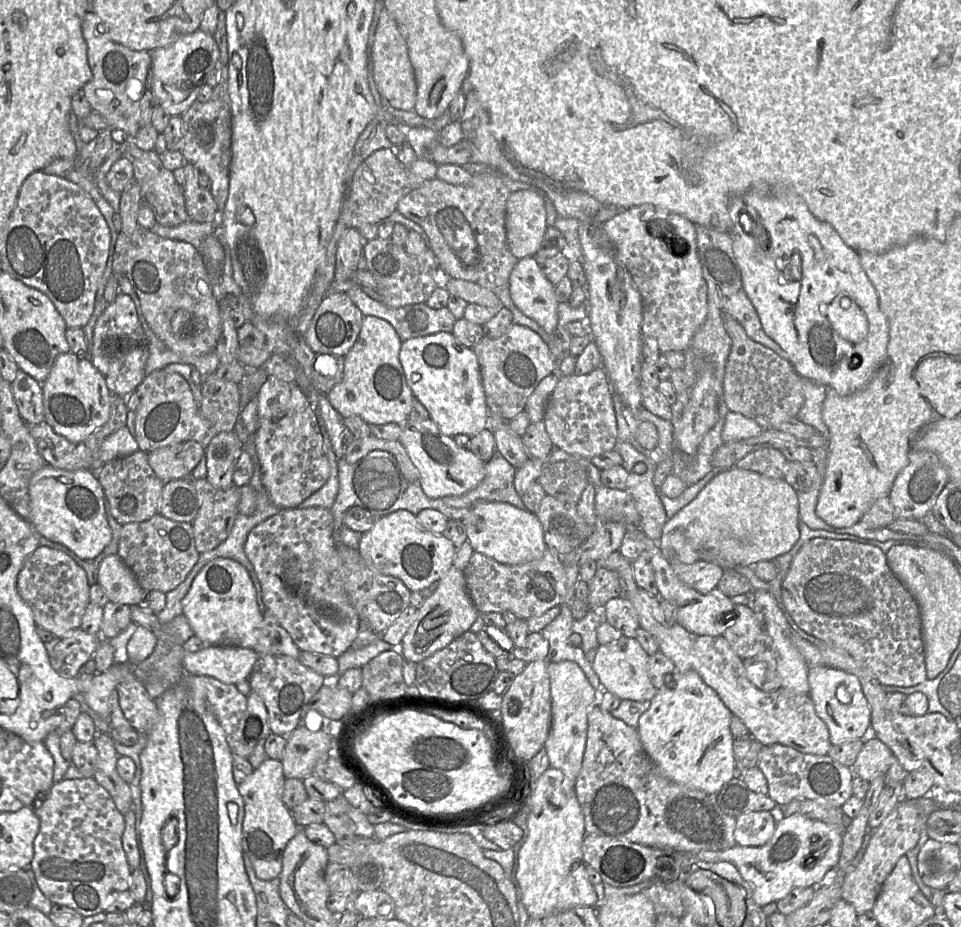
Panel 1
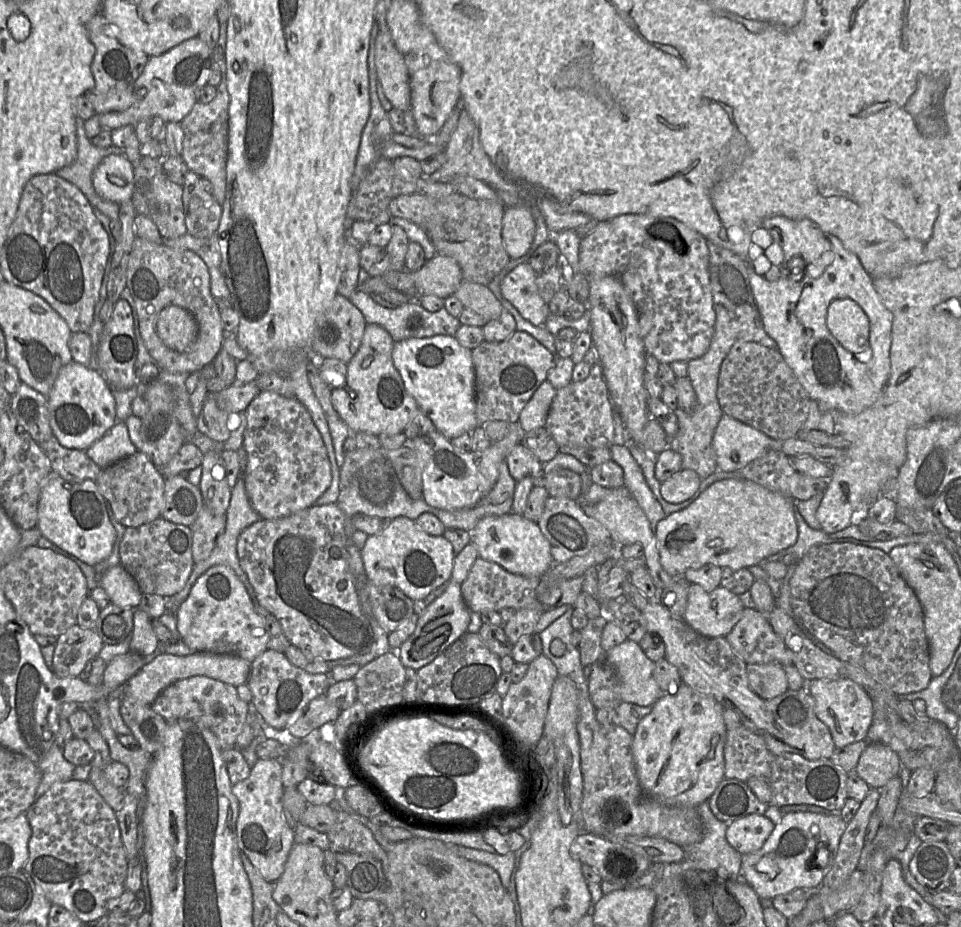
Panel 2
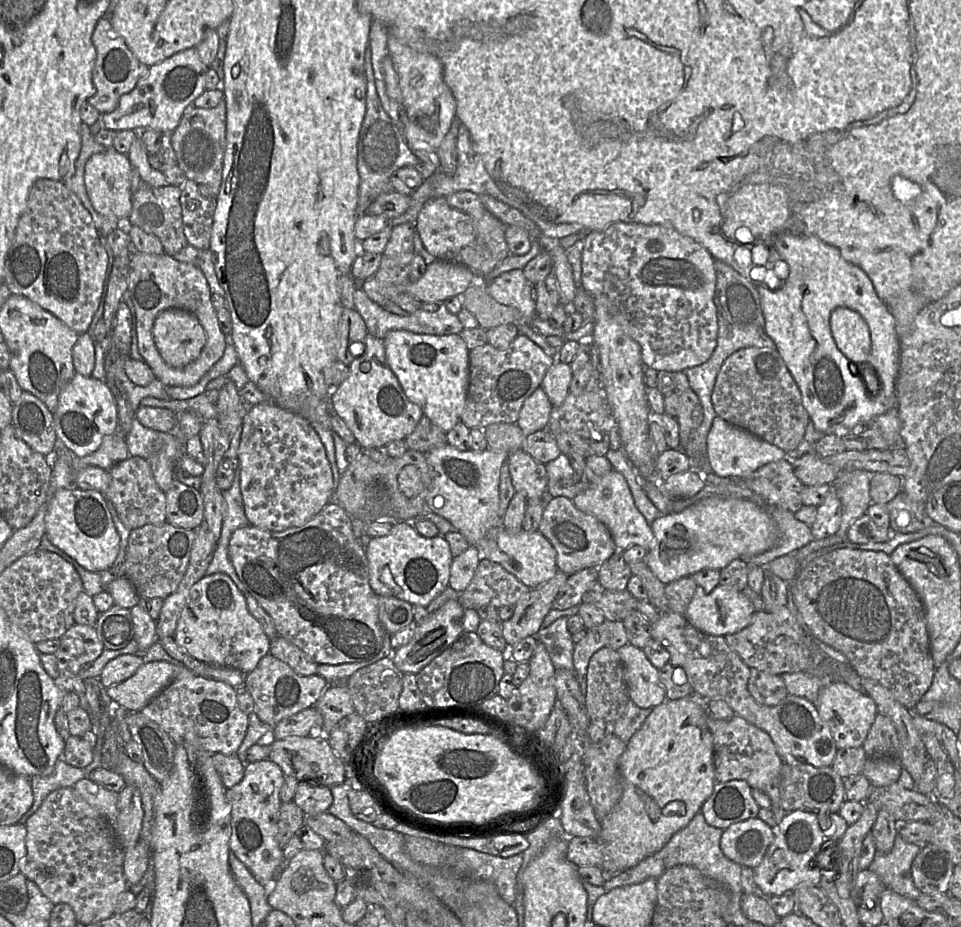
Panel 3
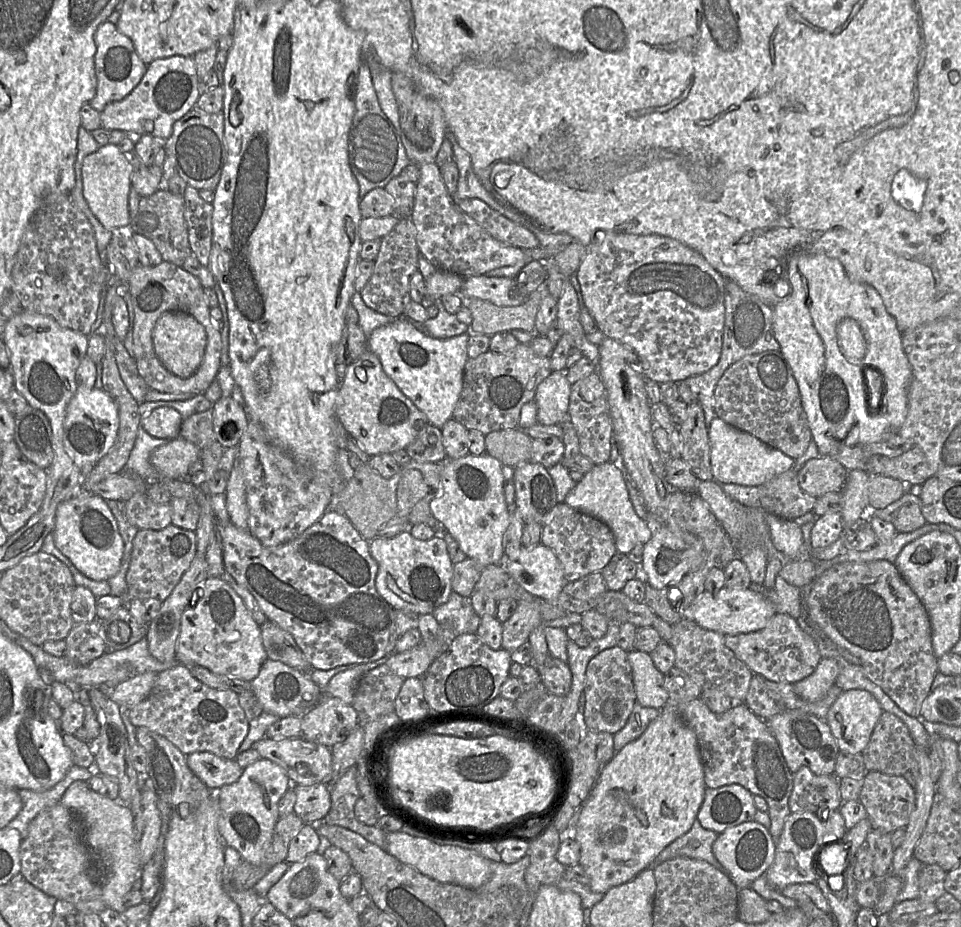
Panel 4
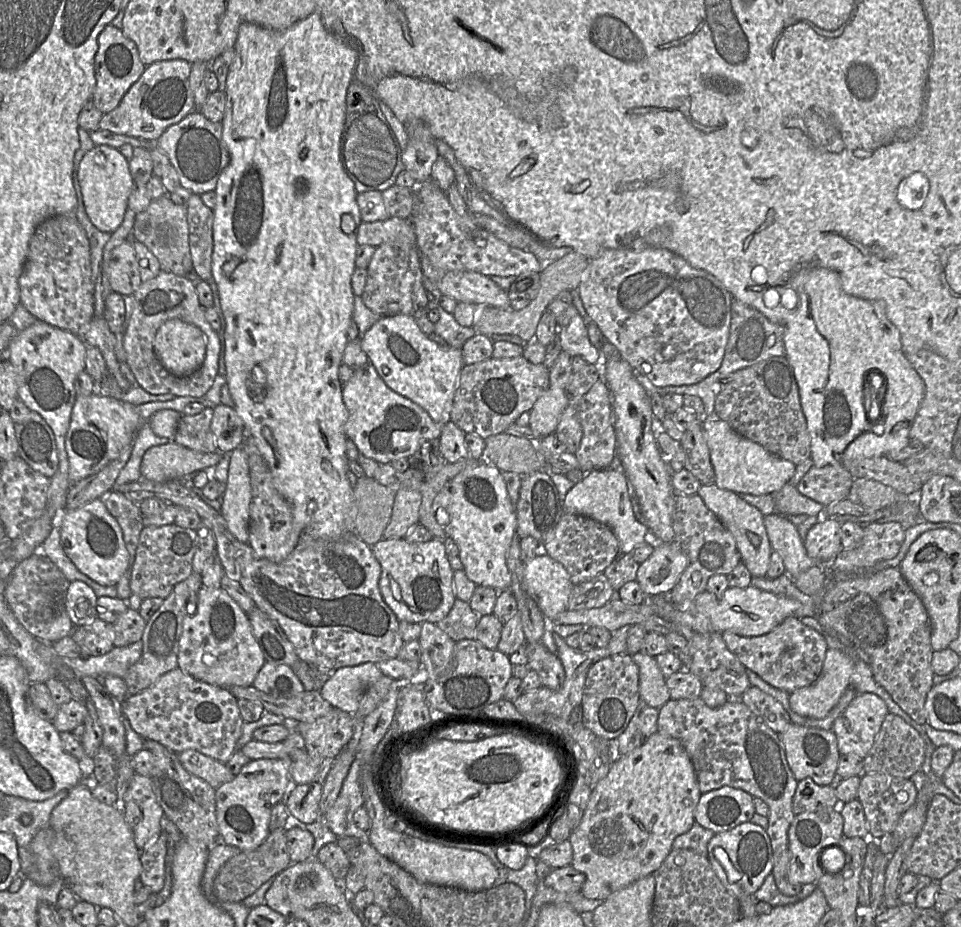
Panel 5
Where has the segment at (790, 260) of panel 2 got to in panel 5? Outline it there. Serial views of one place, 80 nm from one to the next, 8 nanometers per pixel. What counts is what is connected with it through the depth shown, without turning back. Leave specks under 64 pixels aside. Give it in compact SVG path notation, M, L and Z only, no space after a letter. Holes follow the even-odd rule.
M825 267L797 271L790 288L798 296L798 306L784 324L785 357L798 385L813 466L847 466L855 459L894 455L911 440L909 432L924 399L925 385L907 360L900 332L887 318L884 303L845 293L838 273ZM875 408L880 409L881 417L873 420Z

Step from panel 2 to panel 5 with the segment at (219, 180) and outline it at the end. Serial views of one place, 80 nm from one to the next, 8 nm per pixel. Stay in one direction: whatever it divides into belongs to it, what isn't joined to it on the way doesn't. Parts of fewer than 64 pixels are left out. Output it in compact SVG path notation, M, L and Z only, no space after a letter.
M197 110L169 126L157 140L156 147L169 158L180 185L199 196L215 191L219 176L229 163L229 152L222 138L222 123L211 122Z

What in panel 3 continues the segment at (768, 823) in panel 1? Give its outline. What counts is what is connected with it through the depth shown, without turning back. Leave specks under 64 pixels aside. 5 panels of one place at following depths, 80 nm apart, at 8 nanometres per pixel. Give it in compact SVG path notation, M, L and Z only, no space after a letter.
M758 817L730 825L723 831L720 848L733 862L754 869L774 839L773 829Z

